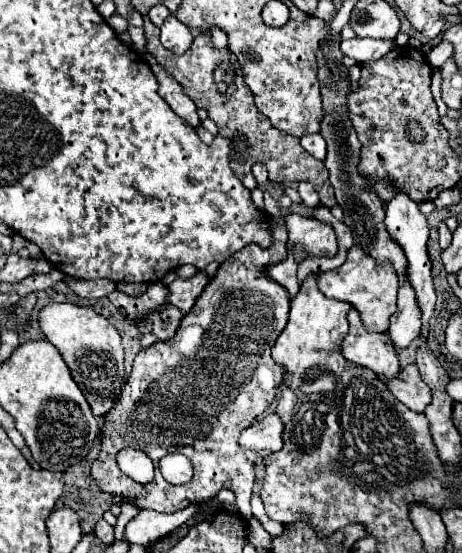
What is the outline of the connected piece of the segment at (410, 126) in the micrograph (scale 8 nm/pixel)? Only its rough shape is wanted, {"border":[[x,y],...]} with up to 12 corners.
{"border":[[409,121],[405,131],[413,143],[425,139],[423,127],[419,121]]}

